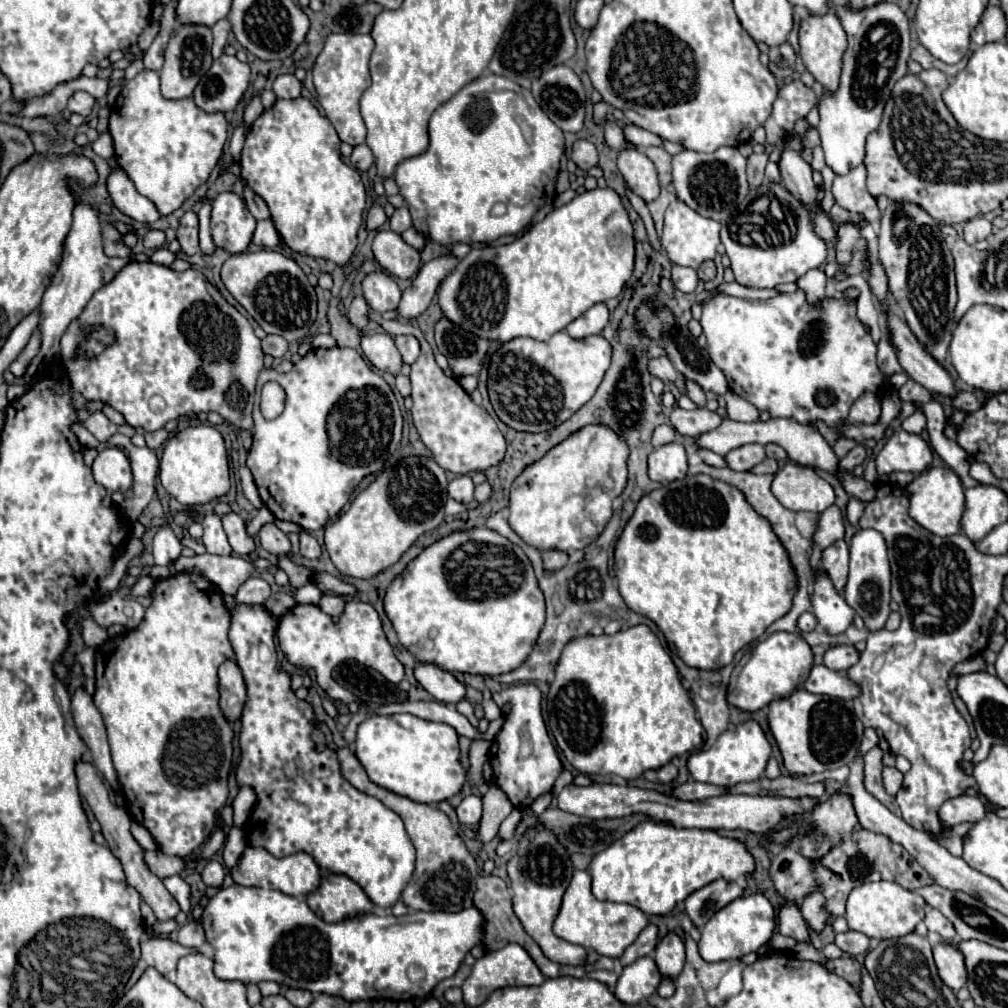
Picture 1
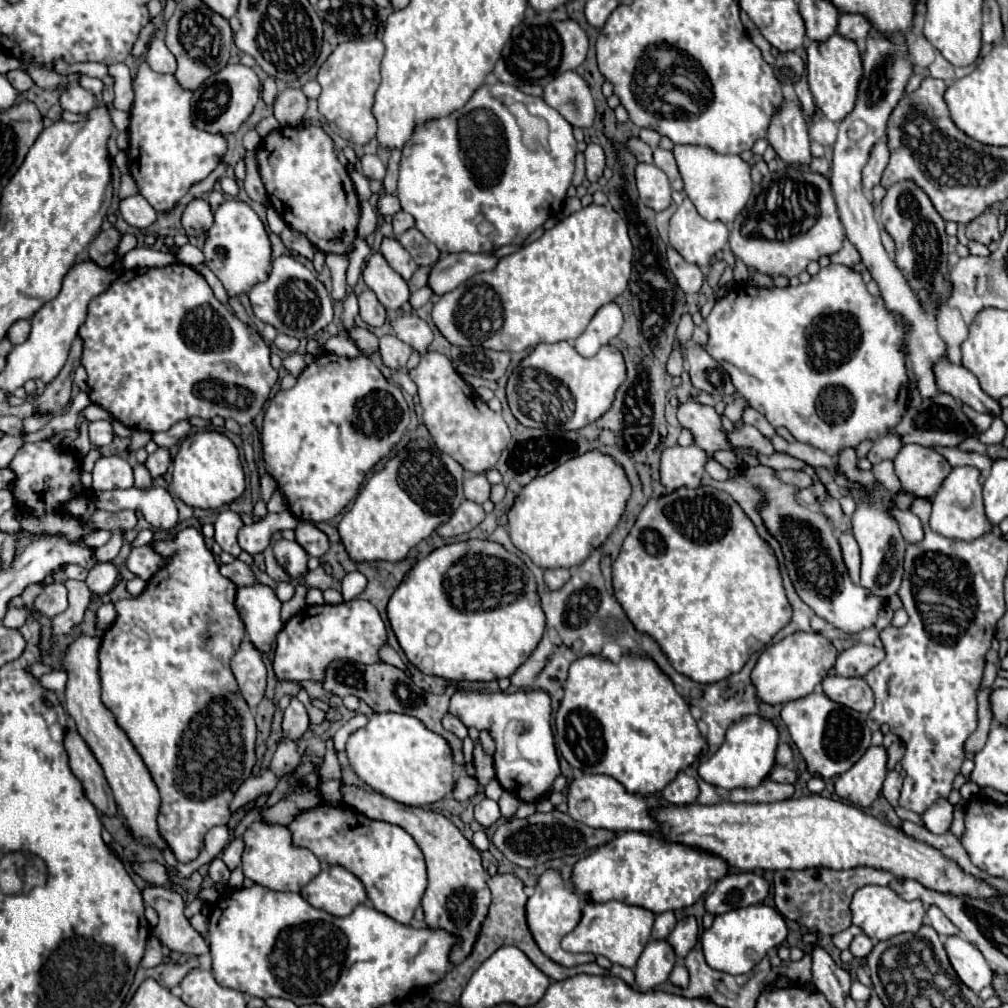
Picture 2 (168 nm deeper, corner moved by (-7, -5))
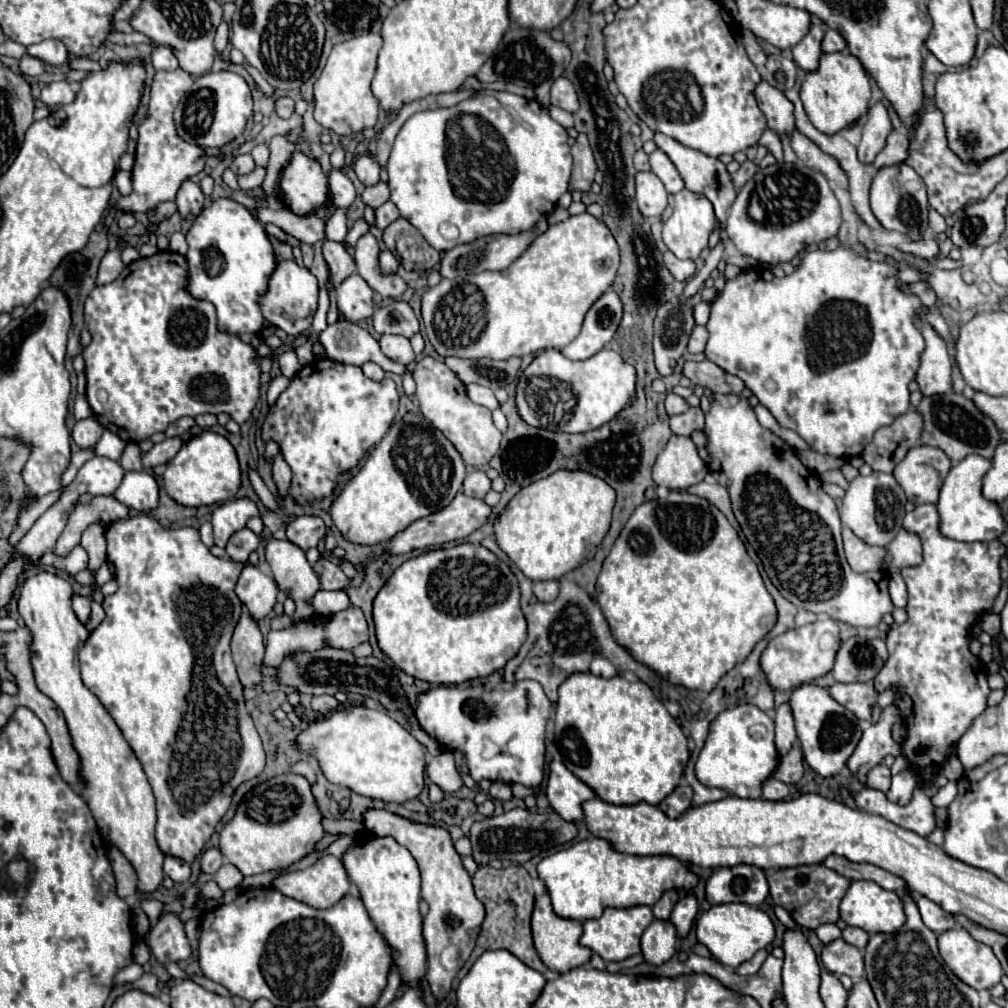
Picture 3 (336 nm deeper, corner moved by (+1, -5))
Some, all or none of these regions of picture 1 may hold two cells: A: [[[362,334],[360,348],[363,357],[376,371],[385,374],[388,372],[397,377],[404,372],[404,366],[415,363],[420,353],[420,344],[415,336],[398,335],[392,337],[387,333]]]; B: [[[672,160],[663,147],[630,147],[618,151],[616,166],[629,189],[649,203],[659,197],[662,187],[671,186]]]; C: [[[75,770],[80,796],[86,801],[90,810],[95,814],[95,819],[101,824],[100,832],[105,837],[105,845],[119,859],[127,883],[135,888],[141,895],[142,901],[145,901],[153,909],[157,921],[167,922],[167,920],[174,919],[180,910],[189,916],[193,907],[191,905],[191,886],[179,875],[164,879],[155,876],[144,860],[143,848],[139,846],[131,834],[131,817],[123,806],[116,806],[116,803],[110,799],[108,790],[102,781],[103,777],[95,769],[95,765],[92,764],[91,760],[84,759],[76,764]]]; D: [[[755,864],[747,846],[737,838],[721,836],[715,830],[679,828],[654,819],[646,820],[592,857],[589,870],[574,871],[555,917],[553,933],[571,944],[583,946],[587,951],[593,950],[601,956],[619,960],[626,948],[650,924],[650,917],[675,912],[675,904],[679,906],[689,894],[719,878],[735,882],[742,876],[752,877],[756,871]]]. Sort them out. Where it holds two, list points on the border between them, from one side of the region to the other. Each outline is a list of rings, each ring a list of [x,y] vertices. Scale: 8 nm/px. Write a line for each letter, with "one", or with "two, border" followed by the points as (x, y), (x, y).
A: two, border (394, 337), (394, 346), (404, 365)
B: two, border (642, 149), (643, 153), (654, 165), (661, 187)
C: two, border (162, 879), (162, 884), (180, 909)
D: two, border (588, 870), (592, 893), (599, 900), (619, 901), (636, 905), (649, 917)

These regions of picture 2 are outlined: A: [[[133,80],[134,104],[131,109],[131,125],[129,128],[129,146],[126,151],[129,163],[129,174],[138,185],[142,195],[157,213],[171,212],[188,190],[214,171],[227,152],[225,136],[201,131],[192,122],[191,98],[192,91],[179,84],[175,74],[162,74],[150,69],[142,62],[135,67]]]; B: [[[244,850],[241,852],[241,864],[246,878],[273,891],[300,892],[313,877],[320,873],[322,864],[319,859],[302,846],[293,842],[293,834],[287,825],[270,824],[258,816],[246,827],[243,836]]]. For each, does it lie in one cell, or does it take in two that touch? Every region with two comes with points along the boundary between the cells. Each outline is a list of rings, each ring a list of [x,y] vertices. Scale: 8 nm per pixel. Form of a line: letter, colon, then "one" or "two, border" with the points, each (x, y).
A: one
B: one

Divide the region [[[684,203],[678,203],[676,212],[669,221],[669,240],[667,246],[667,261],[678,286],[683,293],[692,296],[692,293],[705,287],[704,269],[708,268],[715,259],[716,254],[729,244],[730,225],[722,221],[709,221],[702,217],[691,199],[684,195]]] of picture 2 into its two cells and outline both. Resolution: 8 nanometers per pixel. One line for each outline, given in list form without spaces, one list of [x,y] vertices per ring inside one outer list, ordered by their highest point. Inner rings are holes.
[[[684,195],[684,203],[678,203],[676,212],[669,221],[669,240],[668,245],[676,249],[688,263],[699,265],[701,269],[708,268],[715,259],[716,254],[725,249],[729,244],[730,225],[722,221],[709,221],[702,217],[691,199]]]
[[[669,245],[667,246],[667,261],[683,293],[692,296],[692,293],[700,291],[702,285],[705,287],[706,273],[704,269],[694,263],[688,263],[676,249]]]

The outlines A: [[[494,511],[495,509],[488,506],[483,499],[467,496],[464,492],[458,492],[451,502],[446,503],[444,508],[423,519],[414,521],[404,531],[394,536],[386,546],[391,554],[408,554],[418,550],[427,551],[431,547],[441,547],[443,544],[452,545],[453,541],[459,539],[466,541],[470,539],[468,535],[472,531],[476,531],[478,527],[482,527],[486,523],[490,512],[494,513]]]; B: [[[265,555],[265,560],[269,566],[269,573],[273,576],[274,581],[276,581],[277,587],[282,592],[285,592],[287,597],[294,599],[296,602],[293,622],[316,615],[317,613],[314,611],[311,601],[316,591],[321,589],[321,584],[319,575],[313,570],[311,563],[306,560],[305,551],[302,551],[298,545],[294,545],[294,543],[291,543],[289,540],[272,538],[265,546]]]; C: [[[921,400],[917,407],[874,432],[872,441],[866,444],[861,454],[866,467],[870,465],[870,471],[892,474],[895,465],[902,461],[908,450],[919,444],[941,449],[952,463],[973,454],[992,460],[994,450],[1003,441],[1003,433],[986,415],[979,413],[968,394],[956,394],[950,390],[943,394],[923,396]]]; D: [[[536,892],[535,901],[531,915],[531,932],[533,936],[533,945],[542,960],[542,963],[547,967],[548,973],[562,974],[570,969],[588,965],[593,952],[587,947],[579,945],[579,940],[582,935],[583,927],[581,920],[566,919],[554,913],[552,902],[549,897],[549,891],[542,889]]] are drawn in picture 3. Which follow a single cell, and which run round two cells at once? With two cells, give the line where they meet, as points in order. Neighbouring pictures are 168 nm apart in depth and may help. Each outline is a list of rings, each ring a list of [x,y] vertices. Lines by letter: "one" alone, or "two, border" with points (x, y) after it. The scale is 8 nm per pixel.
A: one
B: one
C: two, border (914, 409), (922, 423), (918, 436), (919, 443)
D: one

